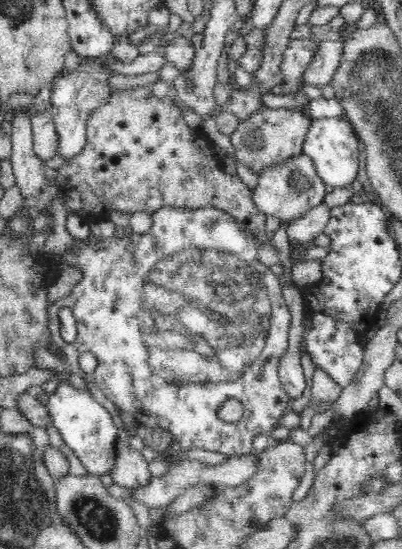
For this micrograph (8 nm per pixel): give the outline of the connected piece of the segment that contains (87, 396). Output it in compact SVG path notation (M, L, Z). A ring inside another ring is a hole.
M59 381L56 390L49 394L48 414L50 420L62 436L63 442L71 448L71 452L79 458L88 474L103 476L112 472L116 463L116 444L119 422L89 392L75 389L69 381Z

